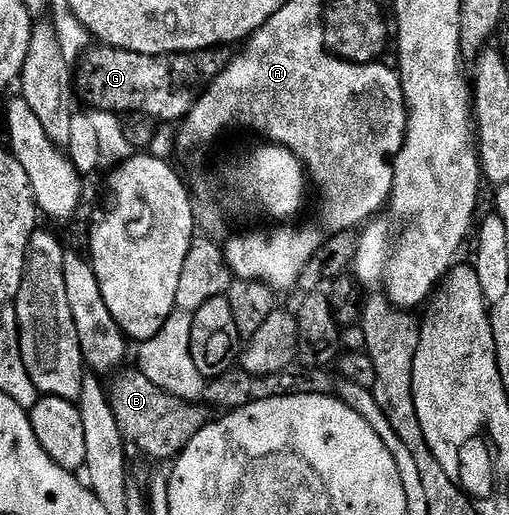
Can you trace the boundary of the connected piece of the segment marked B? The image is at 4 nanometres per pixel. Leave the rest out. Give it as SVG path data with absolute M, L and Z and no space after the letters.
M139 368L126 370L121 370L112 379L114 381L108 389L111 409L118 420L119 430L131 446L133 444L148 456L175 460L198 431L208 423L210 417L209 414L206 415L207 408L164 392L156 383L151 383L146 375L142 375Z

